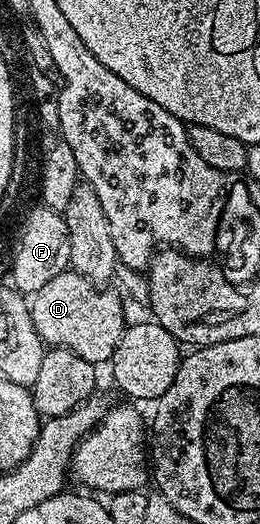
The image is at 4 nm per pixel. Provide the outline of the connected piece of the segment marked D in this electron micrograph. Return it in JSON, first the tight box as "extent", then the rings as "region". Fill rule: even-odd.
{"extent":[29,269,127,364],"region":[[[66,269],[59,277],[51,277],[43,289],[32,292],[29,312],[42,343],[71,349],[71,353],[79,353],[83,361],[108,364],[125,332],[127,320],[121,308],[122,296],[116,290],[105,290],[109,289],[102,289],[78,271]]]}

